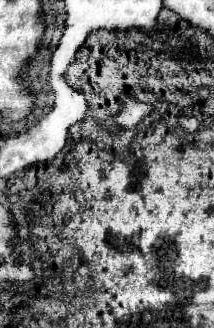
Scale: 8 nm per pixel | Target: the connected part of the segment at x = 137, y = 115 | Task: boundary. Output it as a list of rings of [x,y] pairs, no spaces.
[[[124,96],[122,100],[124,100],[124,108],[122,108],[122,112],[120,112],[114,120],[108,120],[108,122],[106,122],[108,126],[132,128],[132,126],[136,126],[136,124],[150,112],[150,106],[148,106],[148,104],[136,102],[136,100],[130,98],[130,96]]]

